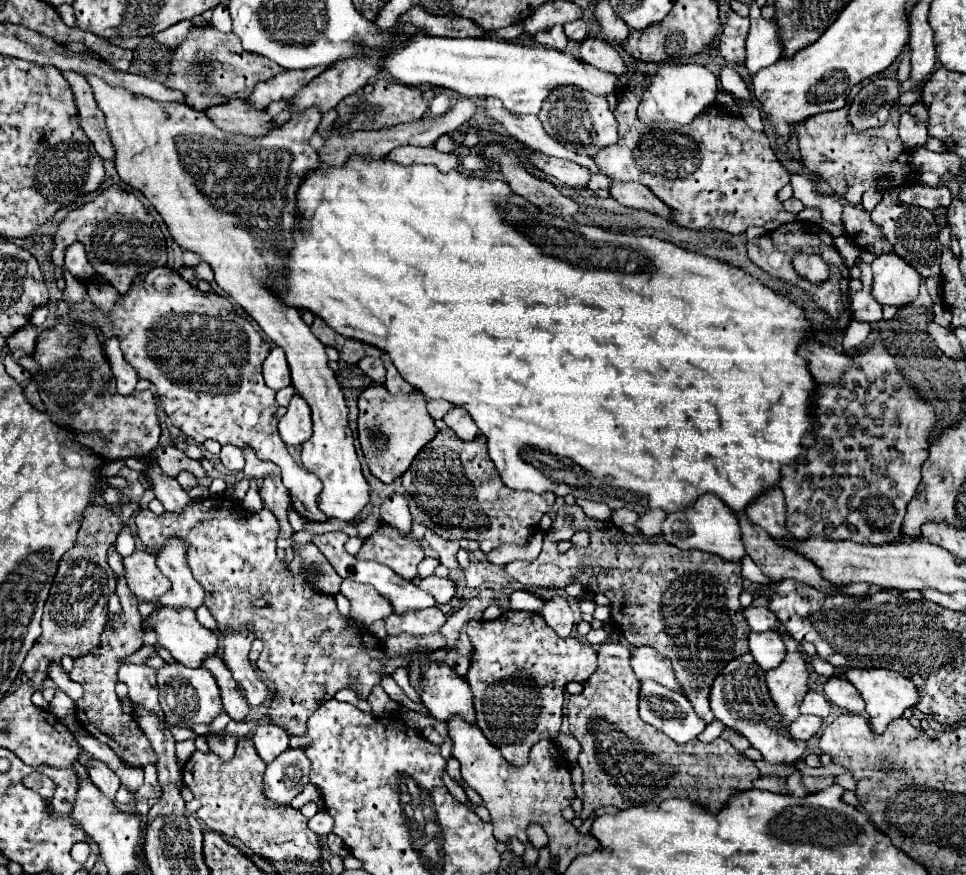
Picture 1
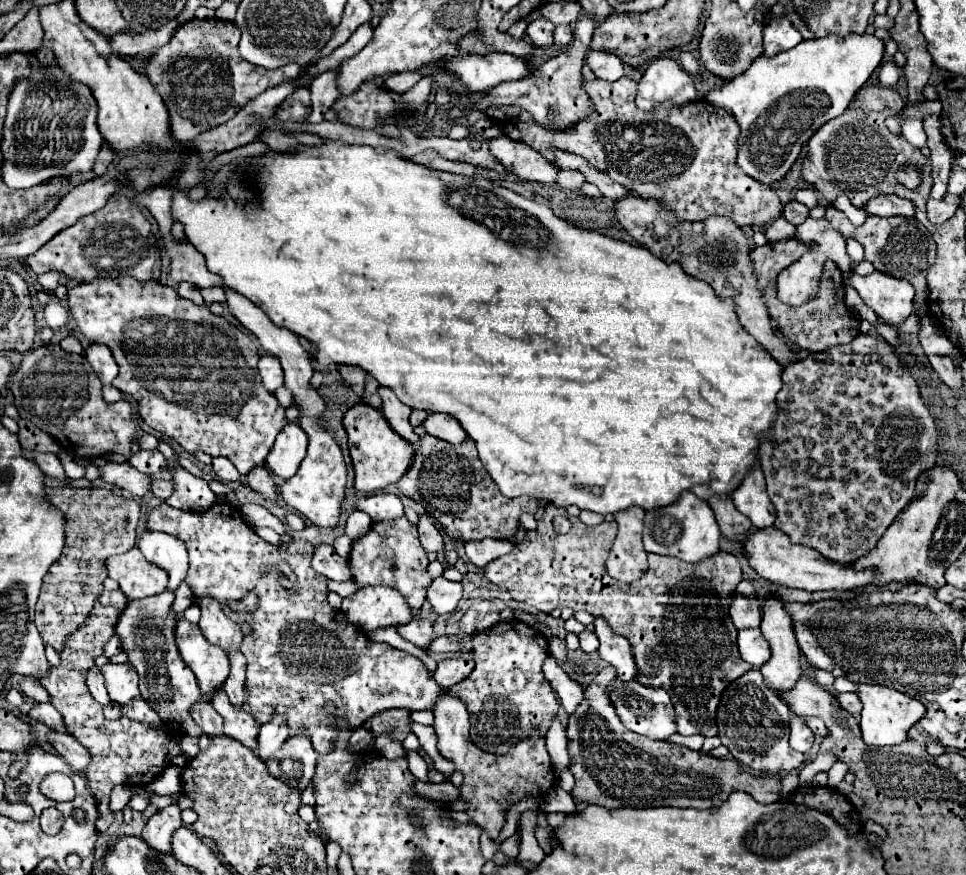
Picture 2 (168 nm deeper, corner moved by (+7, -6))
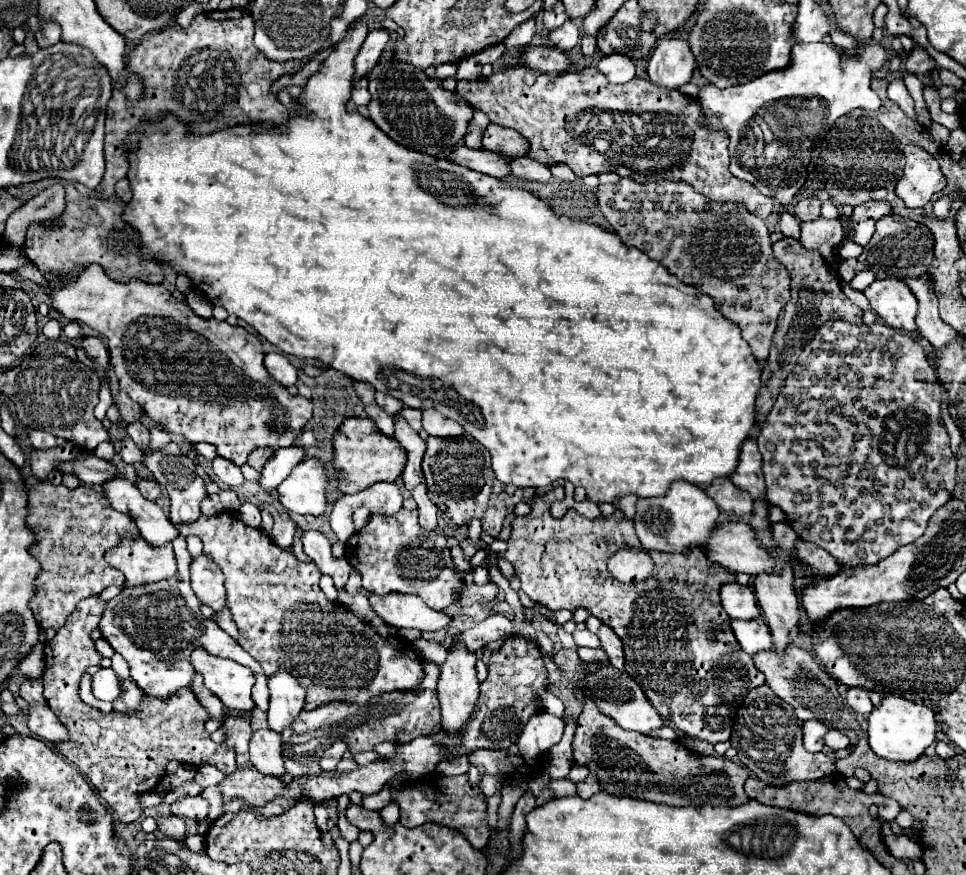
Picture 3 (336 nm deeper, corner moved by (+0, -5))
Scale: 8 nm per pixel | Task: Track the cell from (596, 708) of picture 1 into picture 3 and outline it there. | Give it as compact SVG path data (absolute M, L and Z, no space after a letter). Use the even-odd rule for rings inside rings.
M586 698L578 718L578 728L572 742L574 762L590 768L598 776L602 790L616 796L642 798L670 806L702 806L702 804L732 804L748 802L744 782L748 770L726 758L692 756L680 742L650 738L630 730L622 730L612 718L604 716L596 704Z

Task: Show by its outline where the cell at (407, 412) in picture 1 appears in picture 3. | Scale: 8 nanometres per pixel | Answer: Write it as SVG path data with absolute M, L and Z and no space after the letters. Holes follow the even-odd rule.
M346 418L334 434L332 464L342 472L342 478L346 480L346 492L354 494L376 482L394 482L404 470L406 452L394 438L386 438L384 434L380 434L370 418Z

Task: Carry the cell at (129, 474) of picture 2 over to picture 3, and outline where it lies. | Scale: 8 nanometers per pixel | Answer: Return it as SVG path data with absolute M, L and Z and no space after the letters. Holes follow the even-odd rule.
M94 454L86 456L86 458L74 458L68 462L58 462L56 470L60 470L62 474L72 474L76 476L82 484L102 484L104 480L110 480L116 476L116 470L110 462L96 458Z

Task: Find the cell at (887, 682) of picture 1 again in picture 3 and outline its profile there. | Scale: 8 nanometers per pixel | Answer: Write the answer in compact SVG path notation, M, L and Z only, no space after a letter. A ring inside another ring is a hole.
M884 694L882 706L874 708L868 716L868 742L870 748L894 762L914 762L918 760L926 748L936 740L936 720L934 712L926 706L920 706L916 702L910 702L896 694Z

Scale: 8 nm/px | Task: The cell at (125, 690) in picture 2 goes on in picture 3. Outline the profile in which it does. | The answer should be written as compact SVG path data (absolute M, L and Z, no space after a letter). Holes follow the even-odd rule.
M102 668L92 676L92 694L98 700L106 700L106 702L120 698L118 676L114 674L112 668Z

